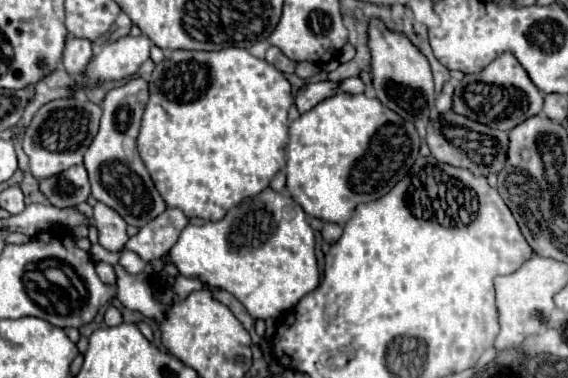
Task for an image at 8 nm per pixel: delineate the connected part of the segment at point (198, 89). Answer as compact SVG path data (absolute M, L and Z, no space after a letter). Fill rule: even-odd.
M222 49L214 53L202 53L202 51L172 51L170 57L166 57L162 63L158 63L148 79L150 83L150 101L146 105L142 127L138 135L138 151L140 157L158 189L162 199L168 207L178 207L184 211L186 217L200 217L206 221L220 221L234 205L238 205L242 199L258 195L262 189L266 189L272 181L272 177L286 167L286 143L288 143L288 109L292 105L292 93L290 83L286 77L264 59L252 57L246 49Z

